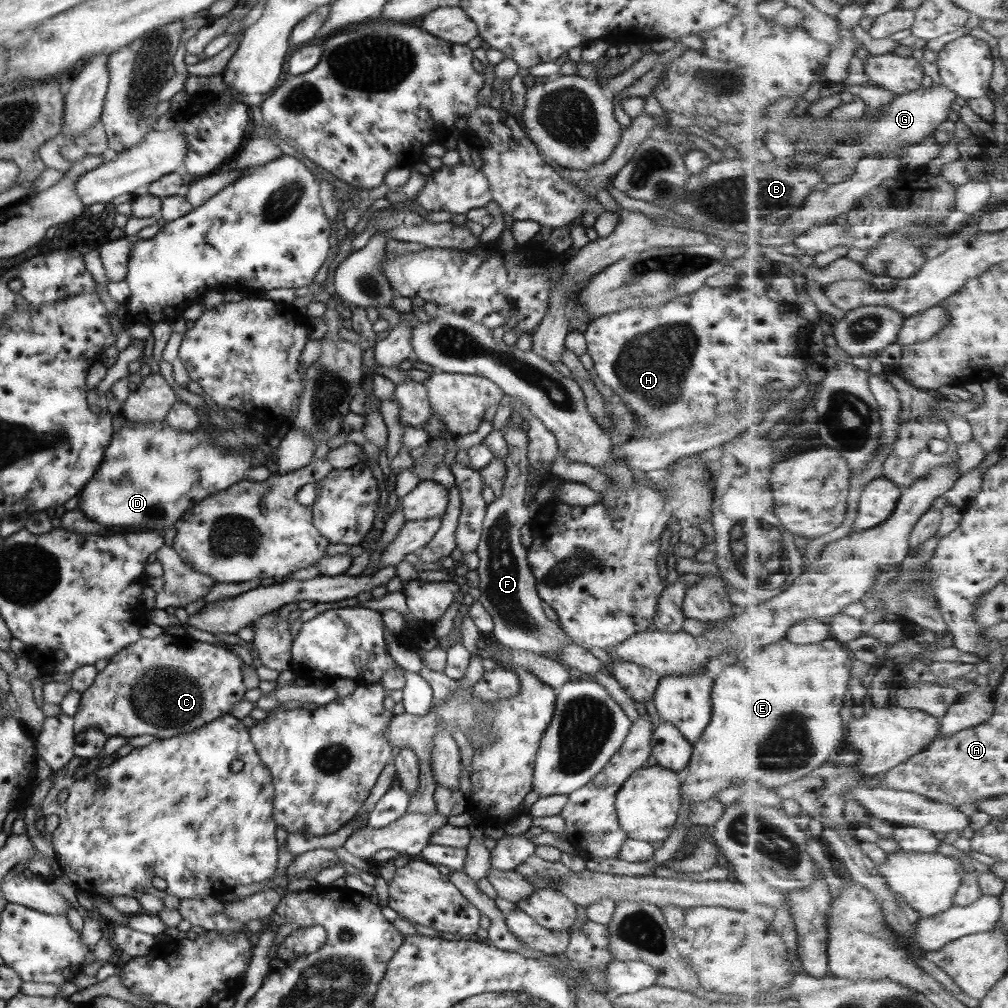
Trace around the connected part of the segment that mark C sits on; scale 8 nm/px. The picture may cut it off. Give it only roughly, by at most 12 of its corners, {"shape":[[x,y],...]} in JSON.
{"shape":[[141,637],[80,692],[88,729],[190,734],[243,699],[235,652]]}

